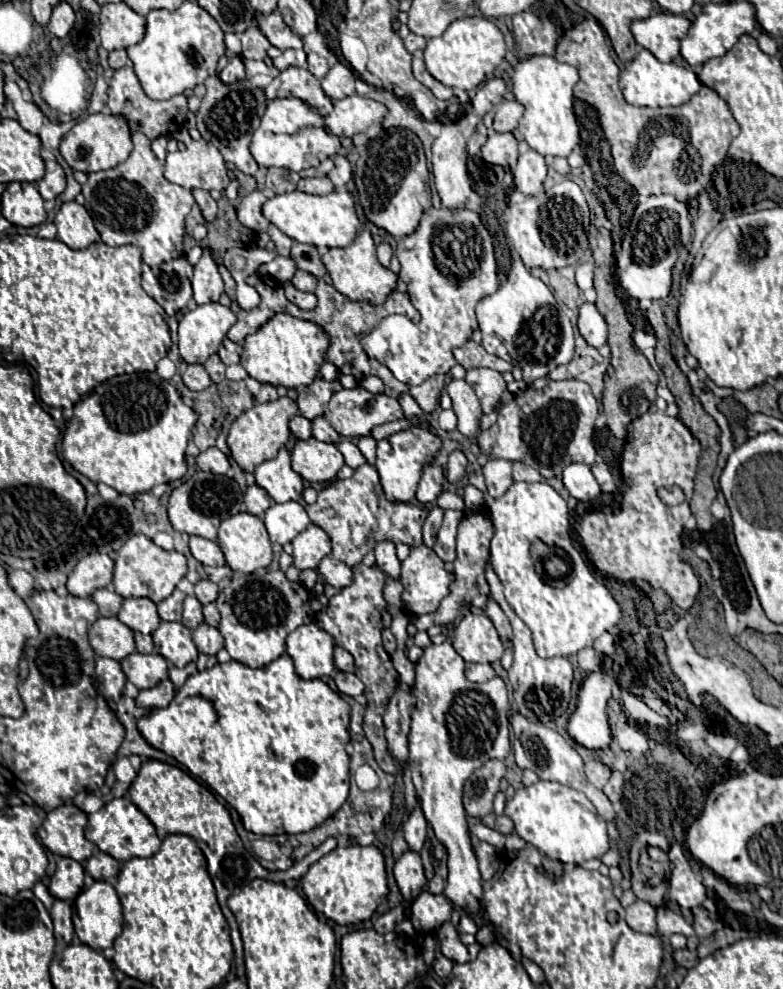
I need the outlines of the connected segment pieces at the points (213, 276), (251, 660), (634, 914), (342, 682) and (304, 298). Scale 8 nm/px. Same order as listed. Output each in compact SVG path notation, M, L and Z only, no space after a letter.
M204 248L204 254L202 254L200 262L194 266L192 288L194 288L196 304L218 302L218 298L224 292L224 282L222 282L220 274L218 274L218 266L212 260L208 248Z
M268 570L260 576L258 574L248 574L248 576L246 574L234 574L230 584L218 594L216 606L218 606L220 616L222 616L218 630L224 636L224 648L228 650L232 660L246 664L250 668L262 668L262 666L274 662L276 658L280 658L286 652L284 640L286 640L288 632L296 630L302 624L310 624L316 620L316 614L310 608L308 590L300 582L290 582L286 578L286 574L280 570Z
M636 900L626 908L626 924L642 934L656 934L656 910L648 902Z
M338 672L338 674L336 674L336 678L334 678L334 682L336 682L338 690L340 690L342 694L346 694L346 696L356 698L356 696L360 696L360 694L364 692L364 684L360 682L360 678L358 678L356 674Z
M286 284L286 298L292 302L292 304L296 304L298 308L302 308L302 310L314 310L316 308L316 296L314 294L310 294L310 292L300 292L300 290L296 290L292 284Z

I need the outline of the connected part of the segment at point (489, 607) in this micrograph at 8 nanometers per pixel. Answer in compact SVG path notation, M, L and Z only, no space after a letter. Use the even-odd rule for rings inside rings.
M490 596L488 602L486 602L486 616L494 622L498 634L502 638L512 638L512 628L510 628L510 622L506 618L506 614L502 612L502 608L496 604L496 600Z

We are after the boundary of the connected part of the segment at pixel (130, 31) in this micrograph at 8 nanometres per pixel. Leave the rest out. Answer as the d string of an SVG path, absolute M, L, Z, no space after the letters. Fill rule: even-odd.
M124 2L104 4L100 12L100 38L106 50L134 46L144 38L146 18L136 14Z

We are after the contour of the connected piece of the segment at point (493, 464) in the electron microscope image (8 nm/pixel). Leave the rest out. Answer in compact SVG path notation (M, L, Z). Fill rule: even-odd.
M488 460L482 466L482 474L486 478L486 488L492 498L500 498L508 486L512 484L512 462L508 460Z

